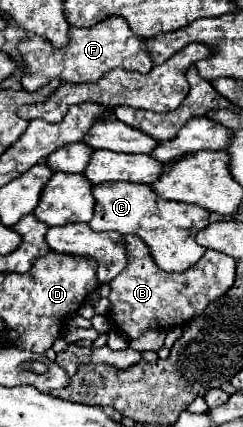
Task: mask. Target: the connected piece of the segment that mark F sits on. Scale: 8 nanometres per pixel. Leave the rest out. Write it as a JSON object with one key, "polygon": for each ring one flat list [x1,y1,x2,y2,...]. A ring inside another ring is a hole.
{"polygon":[[110,16,90,28,70,28,70,44,66,48,54,48,44,36,26,36,18,50,24,58,24,90,40,90,50,80,60,78,62,82,98,82,112,68,138,70,142,74,152,70,152,58,144,50,146,40,136,36,122,16]]}

